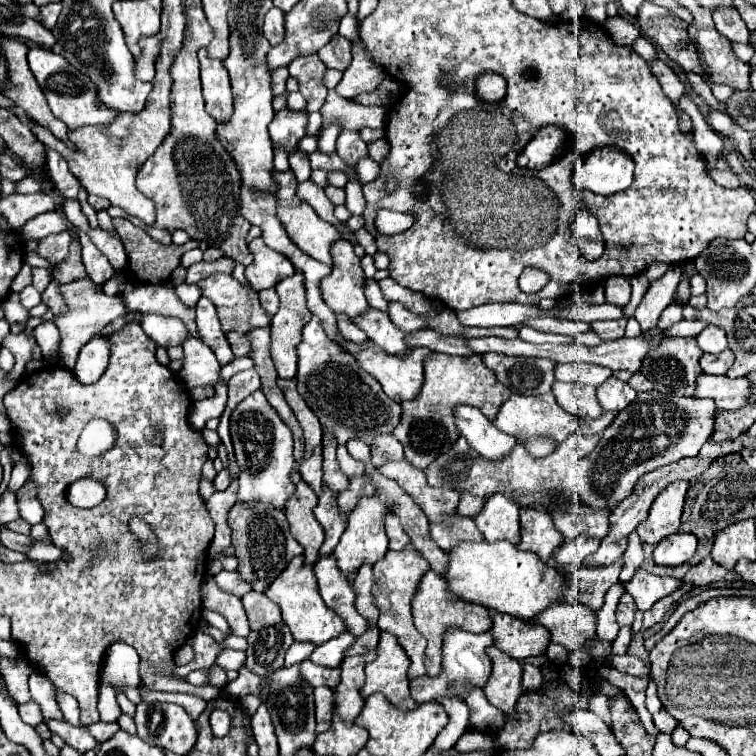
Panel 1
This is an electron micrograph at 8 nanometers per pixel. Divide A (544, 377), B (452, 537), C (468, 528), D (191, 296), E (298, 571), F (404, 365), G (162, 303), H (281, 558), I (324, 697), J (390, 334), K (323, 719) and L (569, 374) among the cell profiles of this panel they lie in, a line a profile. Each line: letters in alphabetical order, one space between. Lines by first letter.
A
B C
D
E
F
G
H
I K
J
L

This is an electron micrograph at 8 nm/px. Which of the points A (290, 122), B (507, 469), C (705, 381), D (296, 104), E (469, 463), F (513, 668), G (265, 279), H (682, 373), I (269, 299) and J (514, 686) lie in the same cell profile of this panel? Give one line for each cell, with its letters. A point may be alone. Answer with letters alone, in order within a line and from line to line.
A
B E
C
D
F J
G
H
I

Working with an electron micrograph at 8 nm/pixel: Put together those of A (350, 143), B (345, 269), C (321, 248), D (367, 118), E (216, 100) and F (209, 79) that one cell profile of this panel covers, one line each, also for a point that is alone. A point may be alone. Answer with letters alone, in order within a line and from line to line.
A
B
C
D
E F

